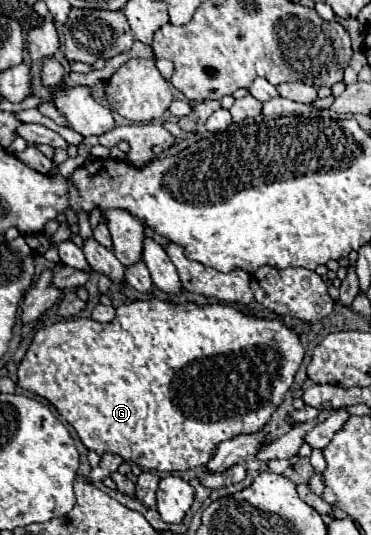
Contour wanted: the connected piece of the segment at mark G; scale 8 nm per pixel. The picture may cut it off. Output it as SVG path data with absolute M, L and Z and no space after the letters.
M145 299L145 301L131 301L123 303L117 309L117 317L111 323L97 323L93 319L63 319L59 323L53 323L49 327L43 327L35 333L23 361L19 363L17 369L17 385L29 391L31 395L37 395L45 401L49 401L57 413L77 431L79 439L89 451L95 451L97 455L105 451L119 453L125 461L133 461L135 465L151 471L187 471L197 465L207 465L209 459L215 455L217 445L233 439L235 435L241 433L255 433L259 431L273 411L281 405L285 393L293 385L295 373L299 365L303 363L305 349L297 337L297 333L287 327L279 319L265 319L265 317L255 317L247 315L233 305L227 303L211 303L211 305L197 305L197 303L185 303L177 305L171 301L161 301L161 299Z

